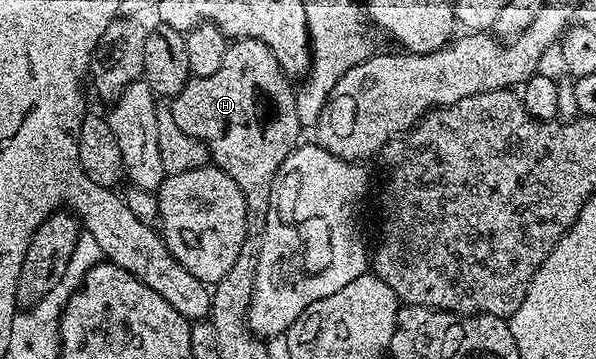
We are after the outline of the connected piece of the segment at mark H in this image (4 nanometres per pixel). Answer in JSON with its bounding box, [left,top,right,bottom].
[169,39,301,335]

